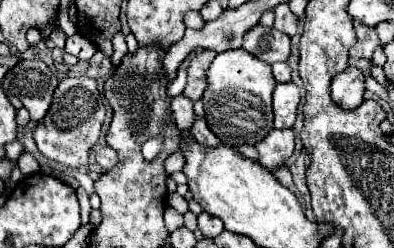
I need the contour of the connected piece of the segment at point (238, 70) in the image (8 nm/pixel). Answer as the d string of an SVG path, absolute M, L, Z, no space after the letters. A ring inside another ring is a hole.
M228 50L214 58L208 68L208 86L204 90L204 112L208 128L226 146L258 144L272 130L272 90L276 82L272 68L246 50Z

